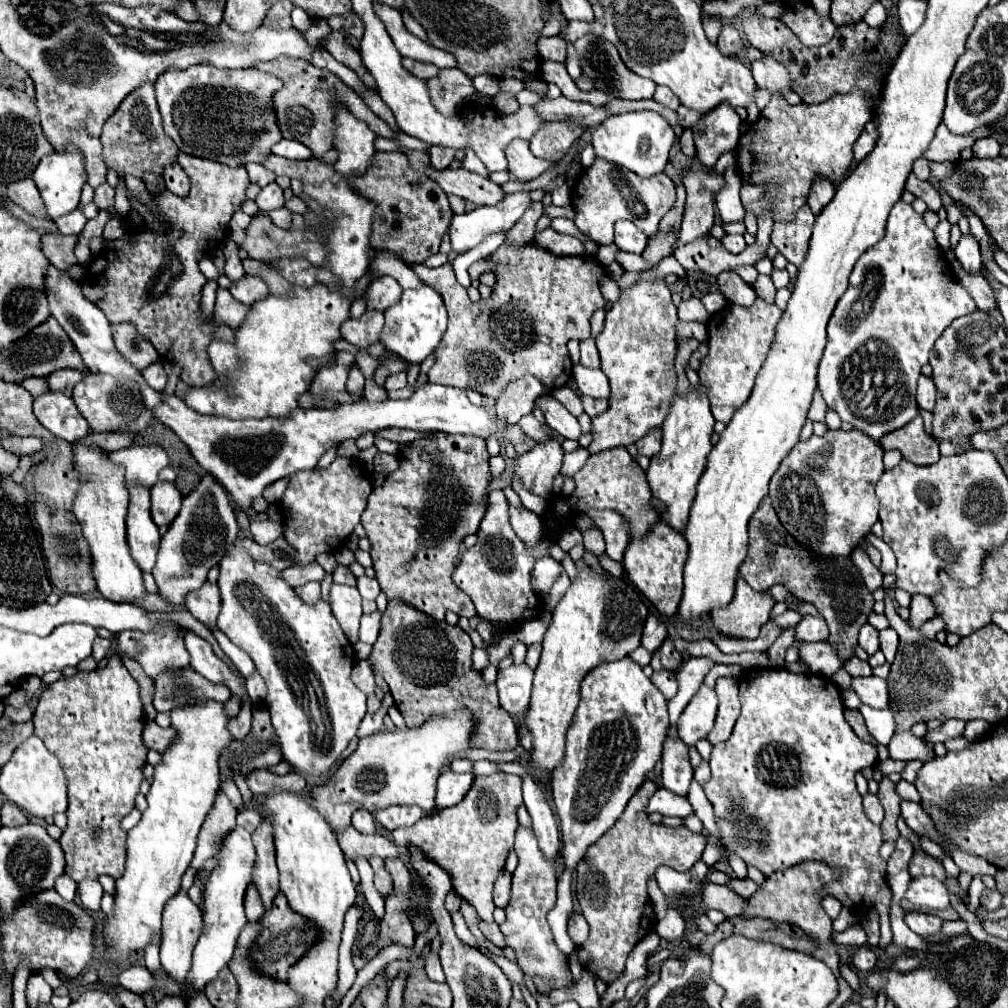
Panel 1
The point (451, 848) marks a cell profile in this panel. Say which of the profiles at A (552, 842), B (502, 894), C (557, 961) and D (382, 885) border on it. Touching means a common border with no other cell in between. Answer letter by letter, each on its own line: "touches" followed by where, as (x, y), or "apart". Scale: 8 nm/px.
A: touches (522, 789)
B: touches (493, 887)
C: touches (514, 836)
D: apart

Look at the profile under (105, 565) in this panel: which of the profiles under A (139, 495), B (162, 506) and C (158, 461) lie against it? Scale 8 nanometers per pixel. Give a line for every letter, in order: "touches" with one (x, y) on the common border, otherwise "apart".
A: touches (126, 535)
B: apart
C: touches (122, 469)

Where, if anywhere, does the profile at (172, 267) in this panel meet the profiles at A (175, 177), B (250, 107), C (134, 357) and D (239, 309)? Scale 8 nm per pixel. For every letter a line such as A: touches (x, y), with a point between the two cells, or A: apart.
A: touches (189, 180)
B: touches (210, 160)
C: touches (139, 336)
D: touches (227, 326)

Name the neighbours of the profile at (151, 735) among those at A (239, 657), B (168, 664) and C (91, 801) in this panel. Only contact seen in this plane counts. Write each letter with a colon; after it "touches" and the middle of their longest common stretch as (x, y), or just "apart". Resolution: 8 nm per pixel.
A: apart
B: apart
C: touches (141, 736)

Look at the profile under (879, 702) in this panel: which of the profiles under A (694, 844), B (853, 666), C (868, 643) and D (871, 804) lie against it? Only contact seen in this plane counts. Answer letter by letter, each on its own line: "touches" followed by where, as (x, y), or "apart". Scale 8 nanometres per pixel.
A: apart
B: touches (862, 676)
C: apart
D: apart

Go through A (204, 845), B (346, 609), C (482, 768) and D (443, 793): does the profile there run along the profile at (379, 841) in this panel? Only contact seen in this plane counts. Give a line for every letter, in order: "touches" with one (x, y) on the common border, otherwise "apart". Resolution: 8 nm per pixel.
A: apart
B: apart
C: apart
D: apart

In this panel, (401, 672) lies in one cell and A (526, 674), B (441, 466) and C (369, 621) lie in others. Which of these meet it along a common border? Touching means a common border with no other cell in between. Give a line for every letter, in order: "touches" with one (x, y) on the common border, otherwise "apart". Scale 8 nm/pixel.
A: touches (500, 701)
B: touches (417, 608)
C: touches (379, 629)

